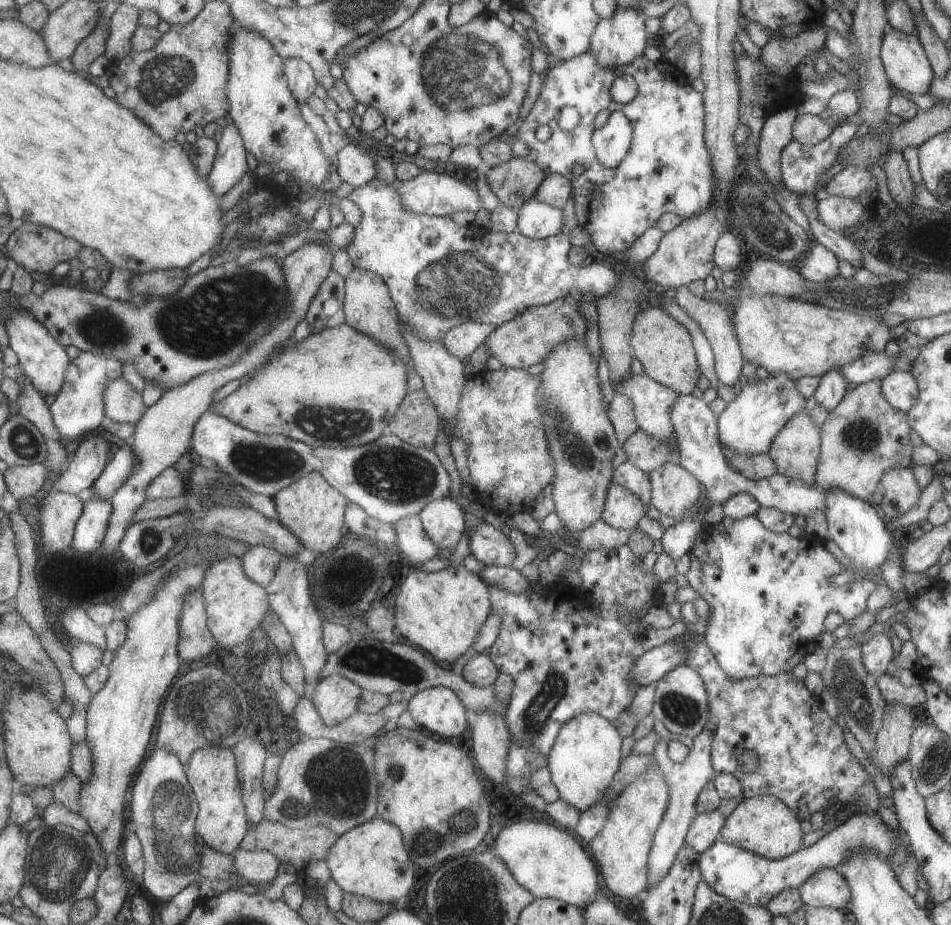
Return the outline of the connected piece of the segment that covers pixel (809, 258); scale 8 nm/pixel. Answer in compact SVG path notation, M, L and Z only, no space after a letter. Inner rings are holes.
M813 242L809 252L800 258L796 268L805 280L823 284L839 274L837 263L837 258L827 248Z

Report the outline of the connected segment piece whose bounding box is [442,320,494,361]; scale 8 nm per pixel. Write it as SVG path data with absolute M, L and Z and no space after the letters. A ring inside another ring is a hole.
M465 320L457 326L453 326L448 332L445 332L442 342L445 350L459 360L468 360L469 356L491 332L494 327L491 324Z

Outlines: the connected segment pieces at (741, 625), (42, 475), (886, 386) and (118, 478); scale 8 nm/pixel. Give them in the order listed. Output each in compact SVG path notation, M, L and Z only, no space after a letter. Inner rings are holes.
M754 515L741 518L741 520L731 520L724 516L714 526L707 526L701 534L701 538L697 538L694 542L692 550L688 553L689 559L691 560L691 566L684 575L687 579L688 586L690 586L701 599L703 599L709 607L709 618L706 619L705 632L702 635L704 642L708 645L712 654L715 656L715 662L720 670L731 680L743 680L743 678L757 678L757 676L783 674L783 672L789 672L792 668L801 663L807 654L807 644L814 638L817 637L823 630L823 620L829 612L838 613L844 620L851 620L856 618L859 614L866 611L866 601L869 594L876 588L876 583L868 580L863 582L849 582L847 586L839 586L838 588L831 587L827 584L827 579L832 575L837 575L843 566L833 558L824 546L819 544L817 540L798 540L798 538L791 538L787 533L773 533L765 529L765 526L761 525L761 522L756 520Z
M43 463L9 466L2 474L7 490L18 501L37 494L47 475L48 470Z
M891 371L879 379L880 390L886 402L896 410L907 413L917 398L916 381L910 372Z
M119 448L113 454L113 458L108 460L106 467L103 468L99 477L92 483L88 491L86 491L86 496L102 500L111 499L115 490L129 478L129 474L131 474L131 470L135 466L133 450L129 449Z

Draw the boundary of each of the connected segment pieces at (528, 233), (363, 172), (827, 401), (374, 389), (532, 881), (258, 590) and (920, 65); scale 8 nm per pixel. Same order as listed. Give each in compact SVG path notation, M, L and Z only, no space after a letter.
M532 197L517 210L516 231L531 239L545 239L561 232L562 214L561 209Z
M347 144L335 155L337 174L342 182L359 187L375 178L375 162L359 145Z
M839 368L825 370L825 374L821 374L819 378L821 382L817 384L810 403L818 404L829 413L829 410L833 410L846 394L847 380L841 376Z
M346 323L309 333L305 340L285 348L257 370L229 396L212 405L219 416L250 432L280 435L311 448L350 448L367 445L382 436L401 400L407 394L407 364L373 338Z
M517 822L505 826L493 840L493 854L501 858L519 886L534 898L551 898L583 908L599 894L593 858L577 840L545 822Z
M230 556L211 564L209 570L205 570L201 594L207 616L207 628L215 643L228 651L249 639L251 632L260 628L263 614L270 610L265 587L255 584L245 576L239 557Z
M889 24L884 26L880 46L880 59L891 86L907 94L925 94L934 77L922 44L915 35L908 35Z

